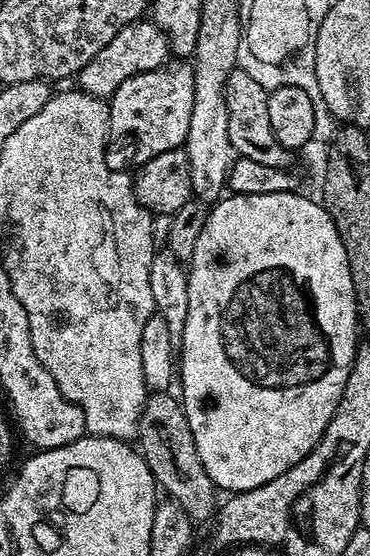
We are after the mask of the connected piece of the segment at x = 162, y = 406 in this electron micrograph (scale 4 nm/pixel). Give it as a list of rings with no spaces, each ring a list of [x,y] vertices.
[[[170,393],[147,394],[146,404],[140,413],[136,447],[153,473],[155,484],[161,490],[163,487],[165,494],[179,503],[191,523],[201,525],[205,519],[210,521],[215,518],[216,488],[200,461],[200,453],[196,453],[196,441],[192,437],[182,404],[172,396]]]

